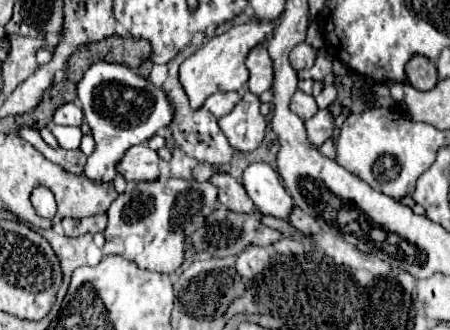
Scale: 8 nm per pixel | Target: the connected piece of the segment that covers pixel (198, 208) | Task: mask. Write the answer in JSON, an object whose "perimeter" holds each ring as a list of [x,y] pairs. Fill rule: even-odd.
{"perimeter":[[[168,179],[166,183],[162,181],[138,183],[130,193],[118,195],[118,199],[110,205],[108,227],[104,231],[106,245],[102,251],[104,255],[120,255],[136,263],[140,269],[158,271],[158,273],[174,273],[182,265],[184,251],[188,249],[186,235],[194,233],[198,227],[204,225],[204,219],[218,207],[216,197],[218,197],[218,191],[208,181],[198,183],[198,181],[184,181],[184,179]]]}

